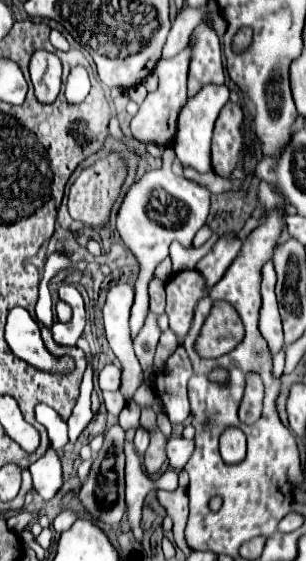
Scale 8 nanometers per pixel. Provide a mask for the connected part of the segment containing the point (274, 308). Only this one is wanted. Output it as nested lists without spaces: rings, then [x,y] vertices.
[[[267,261],[261,267],[261,309],[259,309],[259,331],[263,339],[267,341],[267,347],[271,347],[271,353],[277,355],[283,349],[283,327],[279,317],[279,305],[275,299],[275,283],[277,273],[273,269],[273,263]]]

